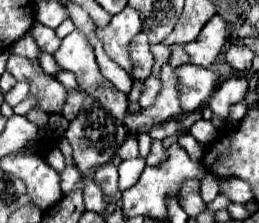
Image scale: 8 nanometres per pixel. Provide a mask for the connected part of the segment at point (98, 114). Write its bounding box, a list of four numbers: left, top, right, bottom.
[53,30,127,174]

